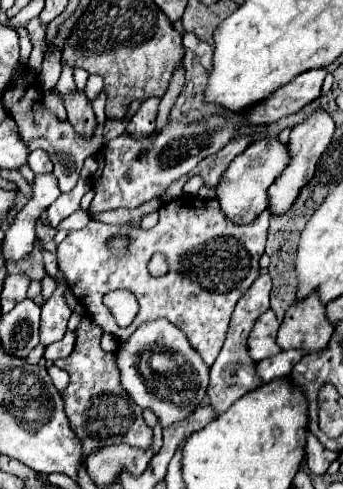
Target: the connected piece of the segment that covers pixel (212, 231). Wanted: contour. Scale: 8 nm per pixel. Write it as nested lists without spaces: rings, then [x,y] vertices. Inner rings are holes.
[[[182,194],[160,206],[160,220],[150,230],[134,224],[126,224],[126,228],[110,226],[94,218],[82,230],[68,230],[64,242],[58,244],[58,268],[64,272],[76,300],[84,306],[86,316],[98,322],[102,332],[112,334],[120,344],[128,342],[140,324],[152,318],[166,318],[184,330],[188,342],[210,366],[223,346],[230,314],[238,298],[258,278],[258,260],[264,254],[268,220],[270,212],[264,210],[250,224],[234,224],[220,210],[218,200]],[[114,234],[130,238],[130,248],[122,256],[106,254],[104,244]],[[156,252],[162,252],[168,264],[168,272],[160,278],[152,278],[148,272],[148,262]],[[122,288],[130,290],[140,304],[134,322],[126,328],[120,328],[102,304],[106,292]]]

